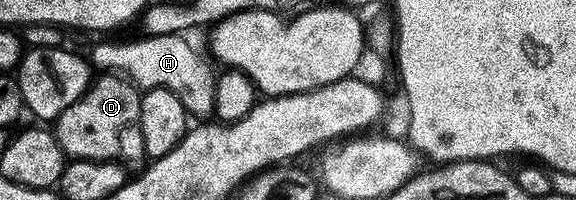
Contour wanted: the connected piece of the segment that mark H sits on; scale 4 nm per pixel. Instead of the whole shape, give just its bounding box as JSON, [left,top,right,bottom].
[90,35,216,117]

